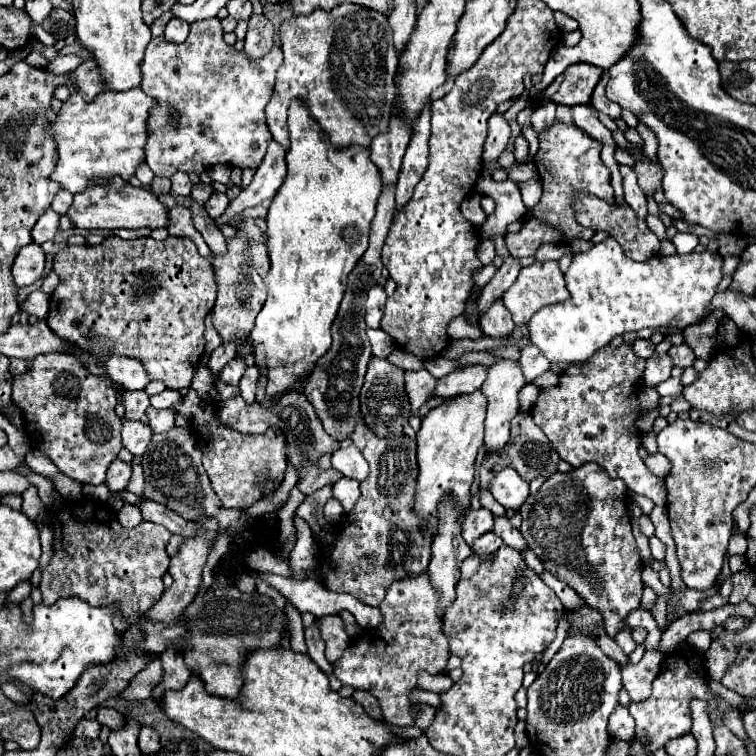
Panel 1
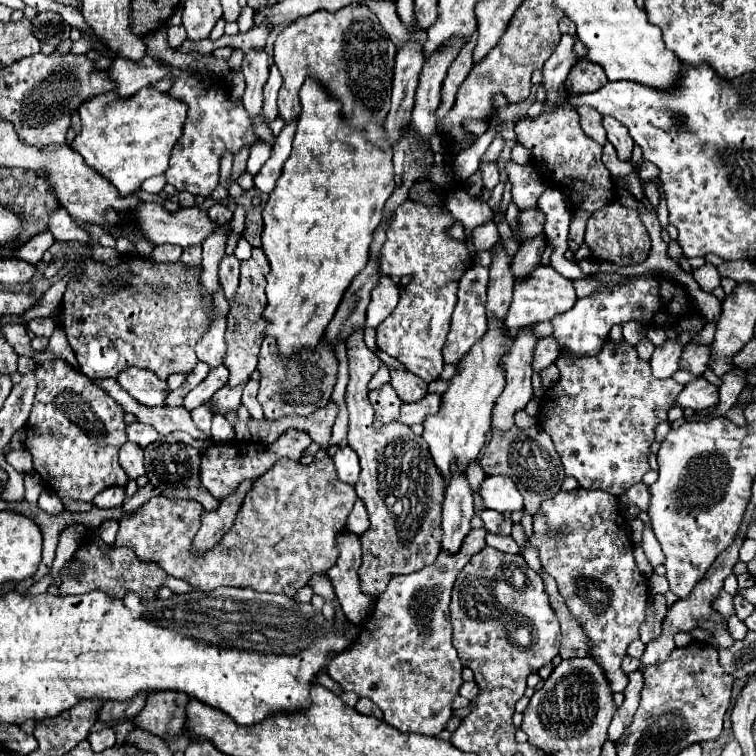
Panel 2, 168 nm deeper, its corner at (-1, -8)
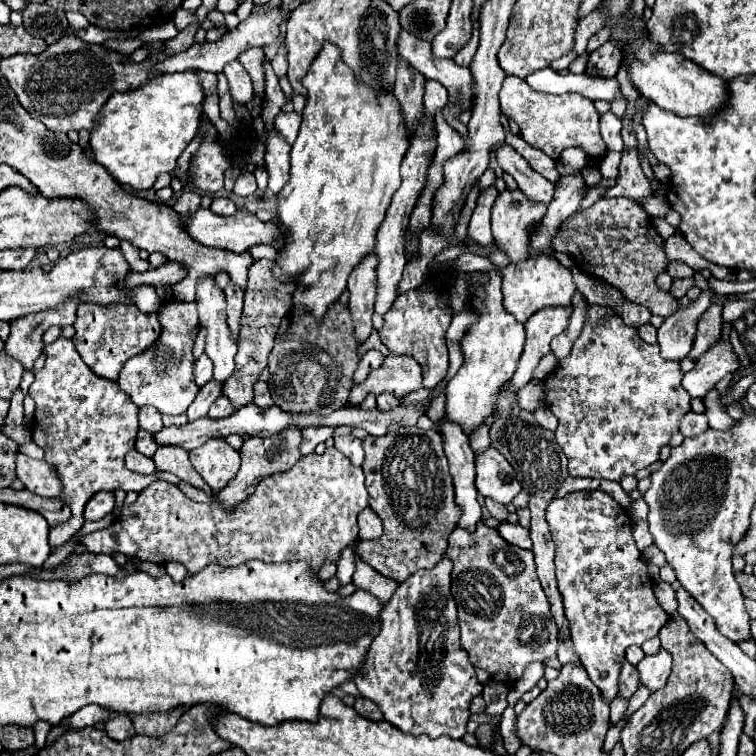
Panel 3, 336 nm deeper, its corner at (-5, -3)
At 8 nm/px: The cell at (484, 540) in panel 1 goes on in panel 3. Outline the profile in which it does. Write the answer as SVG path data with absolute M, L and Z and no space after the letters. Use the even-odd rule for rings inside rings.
M503 522L499 526L499 534L513 546L519 546L519 548L531 548L531 538L529 538L529 530L519 526L519 524L509 524L509 522Z

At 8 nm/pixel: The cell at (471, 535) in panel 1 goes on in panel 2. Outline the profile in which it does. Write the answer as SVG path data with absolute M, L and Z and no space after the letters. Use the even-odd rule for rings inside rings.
M471 529L463 539L461 551L457 555L439 553L437 561L431 567L409 575L393 575L385 593L375 601L373 617L363 625L359 633L359 641L339 653L327 667L327 673L333 681L337 681L343 691L355 691L359 697L369 697L381 711L383 721L401 733L421 733L421 735L437 735L443 731L445 723L451 717L451 699L457 695L463 679L461 679L461 661L457 657L455 647L451 645L451 621L449 621L449 599L451 589L461 573L461 569L485 547L487 529Z

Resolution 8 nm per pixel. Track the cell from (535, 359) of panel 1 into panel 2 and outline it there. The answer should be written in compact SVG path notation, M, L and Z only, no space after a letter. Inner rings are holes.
M545 337L539 339L533 351L533 371L539 373L545 367L549 367L551 363L555 363L555 359L559 357L559 345L553 337Z

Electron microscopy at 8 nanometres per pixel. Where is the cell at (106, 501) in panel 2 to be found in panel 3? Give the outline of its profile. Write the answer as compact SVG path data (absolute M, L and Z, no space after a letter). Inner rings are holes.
M97 492L97 496L93 496L93 500L89 500L89 504L85 506L83 518L85 520L101 520L109 512L113 512L113 508L115 508L113 492Z

